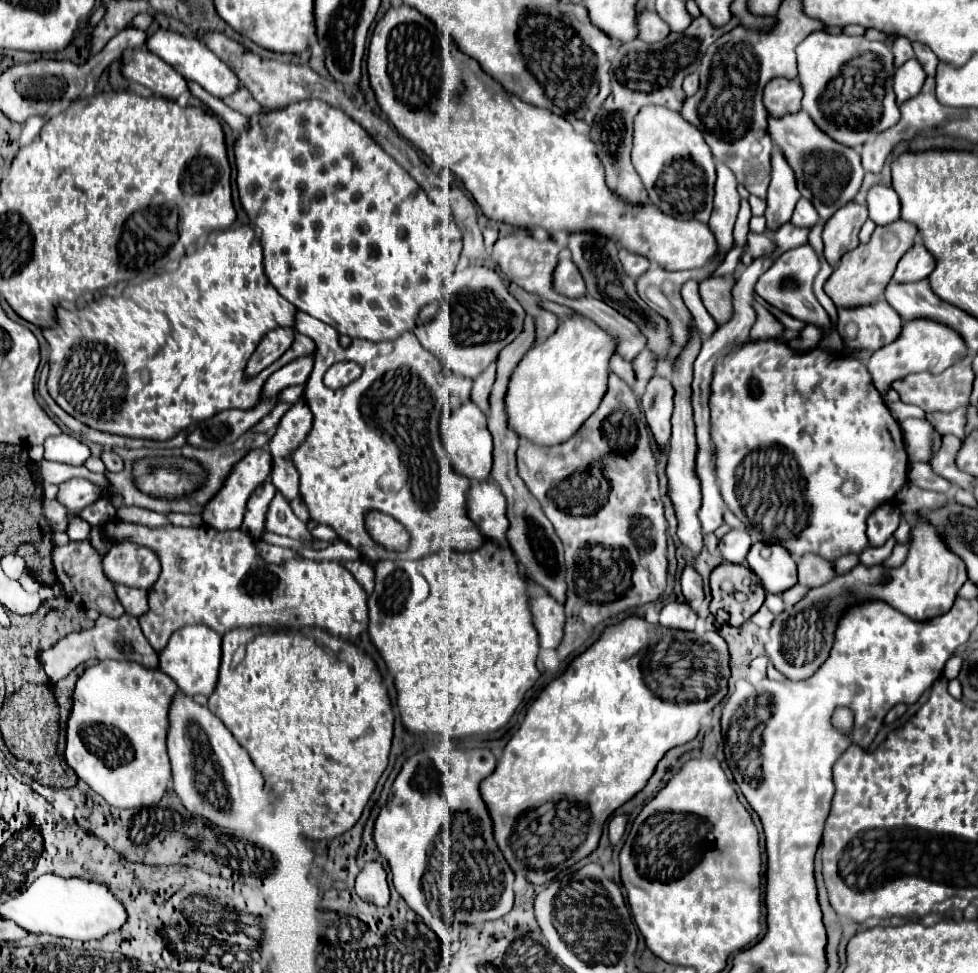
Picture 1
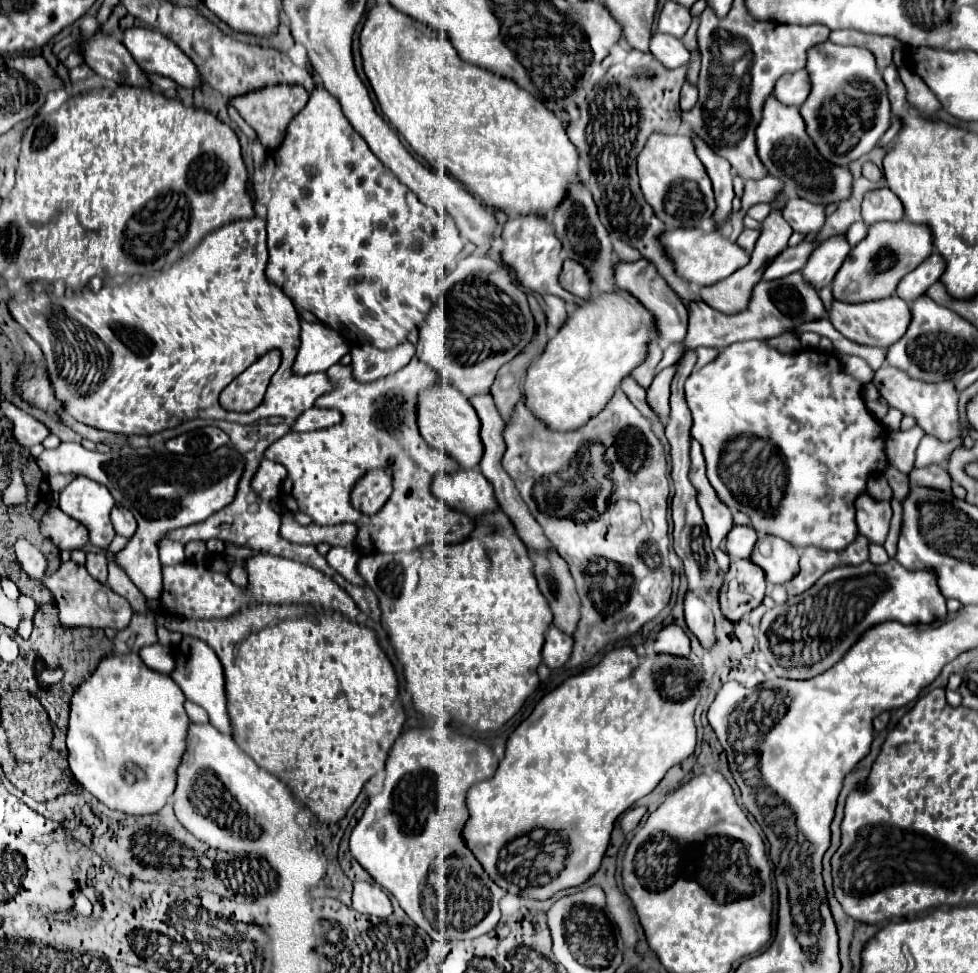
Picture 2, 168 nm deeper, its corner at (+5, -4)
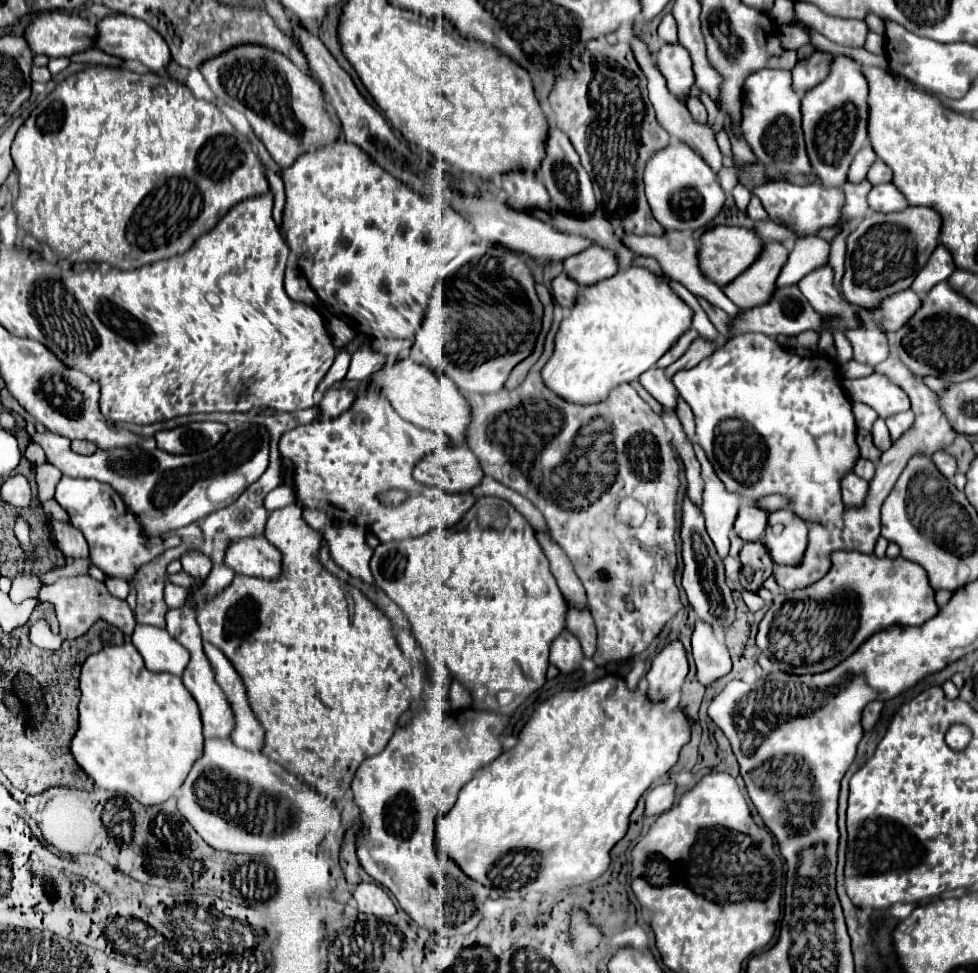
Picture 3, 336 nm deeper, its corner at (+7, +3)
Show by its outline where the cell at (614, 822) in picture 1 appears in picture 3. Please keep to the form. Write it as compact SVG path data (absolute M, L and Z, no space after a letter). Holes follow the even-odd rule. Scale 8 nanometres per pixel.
M675 783L651 789L647 795L645 813L647 815L659 815L659 813L665 813L667 809L671 809L673 801L675 801L675 789L677 789Z

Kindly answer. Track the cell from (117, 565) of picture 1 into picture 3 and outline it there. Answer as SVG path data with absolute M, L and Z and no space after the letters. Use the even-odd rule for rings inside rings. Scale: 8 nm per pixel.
M239 423L221 439L221 443L217 447L207 449L203 453L195 453L195 455L167 455L161 449L143 451L143 449L135 447L135 449L95 451L91 457L85 457L85 455L77 455L71 451L69 439L65 439L63 435L51 433L51 431L35 433L33 441L43 447L43 451L47 453L47 461L51 465L55 465L63 475L91 477L91 479L109 483L121 495L125 505L137 515L137 519L141 519L141 523L143 523L145 531L149 531L149 535L165 535L167 531L175 531L175 529L185 527L193 521L199 521L201 517L205 517L213 511L219 511L221 507L227 507L229 503L233 503L233 499L237 499L237 495L241 495L241 491L245 491L245 487L249 487L255 479L259 479L269 465L271 435L265 425Z

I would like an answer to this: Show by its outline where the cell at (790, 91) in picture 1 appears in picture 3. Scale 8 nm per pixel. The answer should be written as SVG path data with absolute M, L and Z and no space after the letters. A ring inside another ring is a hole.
M815 49L815 53L809 59L803 59L793 67L793 71L791 71L793 73L793 89L803 95L809 89L813 89L815 85L819 85L829 75L831 63L833 63L831 53Z

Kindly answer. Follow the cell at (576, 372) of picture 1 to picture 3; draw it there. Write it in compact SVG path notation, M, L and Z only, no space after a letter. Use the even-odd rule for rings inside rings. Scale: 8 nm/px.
M637 265L619 269L617 275L579 289L577 303L571 313L561 321L555 337L555 351L543 367L541 375L547 387L551 391L557 391L557 395L561 395L565 401L599 403L601 399L607 399L609 391L619 383L629 383L637 379L643 371L651 369L673 347L673 343L691 329L691 319L691 307L675 295L665 279Z

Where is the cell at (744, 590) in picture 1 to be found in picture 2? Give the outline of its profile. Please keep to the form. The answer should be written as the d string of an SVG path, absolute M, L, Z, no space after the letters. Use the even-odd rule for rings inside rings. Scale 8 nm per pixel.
M733 560L719 590L721 614L729 622L739 622L755 610L765 596L765 576L751 560Z

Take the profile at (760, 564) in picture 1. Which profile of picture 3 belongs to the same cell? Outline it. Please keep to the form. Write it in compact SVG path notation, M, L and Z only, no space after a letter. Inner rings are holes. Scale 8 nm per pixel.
M779 509L771 513L769 517L775 517L775 523L783 525L783 531L779 535L767 533L767 547L777 565L781 563L801 563L805 547L807 547L807 523L795 515L789 509Z

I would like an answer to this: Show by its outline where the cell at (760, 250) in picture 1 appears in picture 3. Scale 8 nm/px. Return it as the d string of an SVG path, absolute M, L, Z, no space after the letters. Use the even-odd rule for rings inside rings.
M821 237L797 239L789 253L789 259L777 279L777 285L779 287L797 285L805 275L809 275L811 271L815 271L827 263L829 263L829 241L825 241Z

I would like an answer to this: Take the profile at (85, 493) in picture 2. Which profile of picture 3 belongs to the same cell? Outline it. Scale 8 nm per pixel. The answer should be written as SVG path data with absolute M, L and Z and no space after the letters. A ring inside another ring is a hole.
M63 475L55 489L55 501L69 513L69 523L85 535L93 563L99 569L103 569L109 577L127 579L141 565L153 561L163 551L182 543L181 539L177 539L177 535L169 537L145 535L141 521L137 521L137 517L125 507L117 491L107 483L99 483L97 479L73 479Z

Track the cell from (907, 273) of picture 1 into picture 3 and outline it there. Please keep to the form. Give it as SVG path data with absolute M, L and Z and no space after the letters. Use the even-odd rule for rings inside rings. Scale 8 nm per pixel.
M939 245L929 257L927 265L919 271L911 289L917 291L917 295L925 297L931 291L931 287L935 287L941 281L947 281L953 271L955 271L955 263L953 263L951 253L943 245Z

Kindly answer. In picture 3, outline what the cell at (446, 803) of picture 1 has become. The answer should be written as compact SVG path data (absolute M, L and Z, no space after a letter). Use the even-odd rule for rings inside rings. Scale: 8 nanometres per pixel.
M423 709L411 719L403 729L397 729L389 739L387 747L365 759L353 781L351 791L355 793L355 803L361 813L367 817L369 825L357 837L357 857L363 869L379 885L389 889L399 907L419 925L429 931L435 931L443 937L453 937L459 933L473 931L483 919L483 901L489 897L489 891L469 879L453 861L445 861L435 847L435 823L443 817L457 801L461 787L471 781L473 773L491 761L495 761L501 751L501 735L509 723L509 717L497 715L493 711L477 709L459 709L459 711L441 711L441 709Z

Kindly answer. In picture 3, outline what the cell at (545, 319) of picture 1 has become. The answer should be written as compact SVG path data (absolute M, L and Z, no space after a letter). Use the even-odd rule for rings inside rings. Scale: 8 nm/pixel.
M561 273L561 275L557 275L557 279L553 279L555 299L557 299L563 307L567 307L567 309L571 309L571 307L575 305L577 289L579 289L579 285L577 285L567 273Z

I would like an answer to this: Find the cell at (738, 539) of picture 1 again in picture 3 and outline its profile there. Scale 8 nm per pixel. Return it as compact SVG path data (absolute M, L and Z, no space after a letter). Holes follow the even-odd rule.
M743 505L735 521L735 533L743 541L759 541L767 529L769 513L757 505Z

